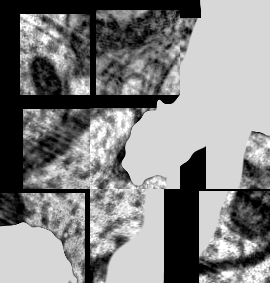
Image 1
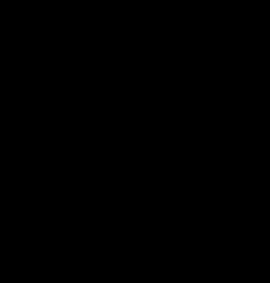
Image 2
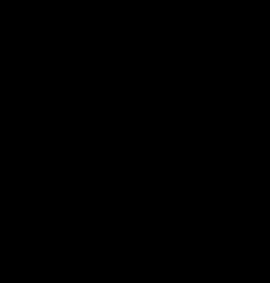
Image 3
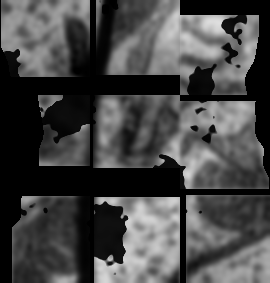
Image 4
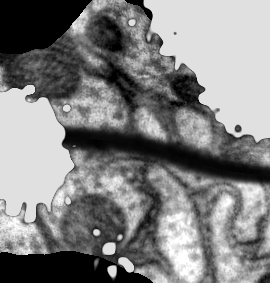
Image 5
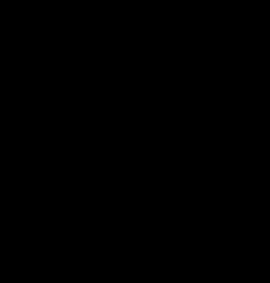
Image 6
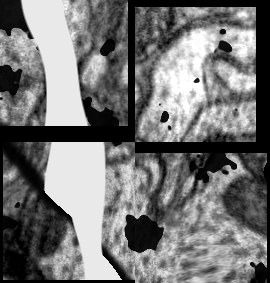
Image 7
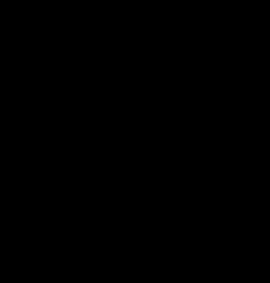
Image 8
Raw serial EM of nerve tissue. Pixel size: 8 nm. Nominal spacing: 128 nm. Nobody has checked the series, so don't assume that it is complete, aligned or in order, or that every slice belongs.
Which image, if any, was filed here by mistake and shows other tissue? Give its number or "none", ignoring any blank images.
none

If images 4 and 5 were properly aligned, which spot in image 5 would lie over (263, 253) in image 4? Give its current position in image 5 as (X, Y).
(37, 247)

